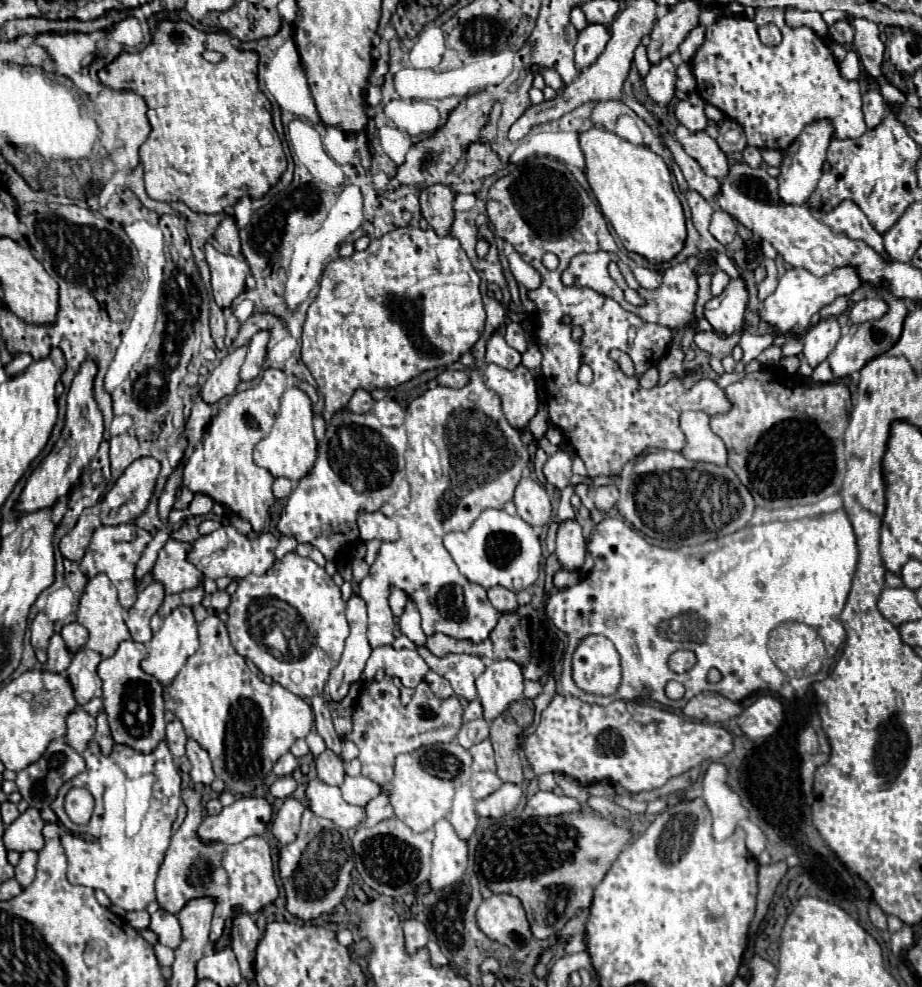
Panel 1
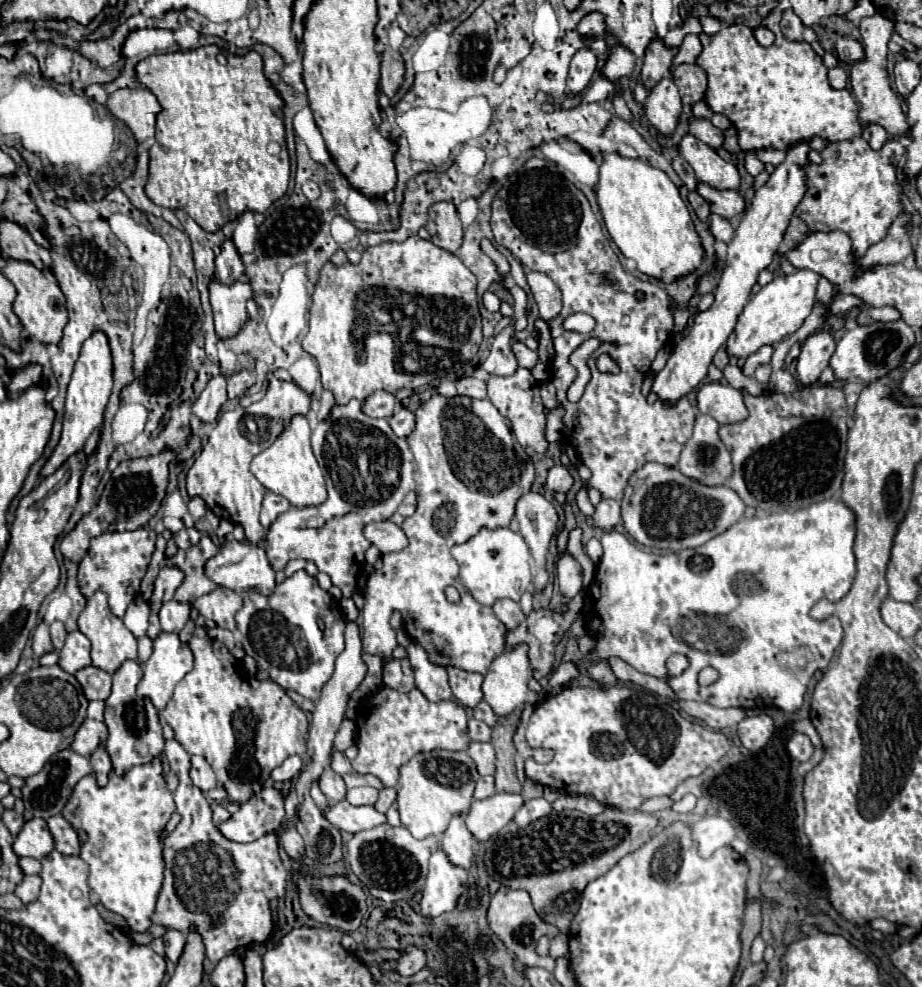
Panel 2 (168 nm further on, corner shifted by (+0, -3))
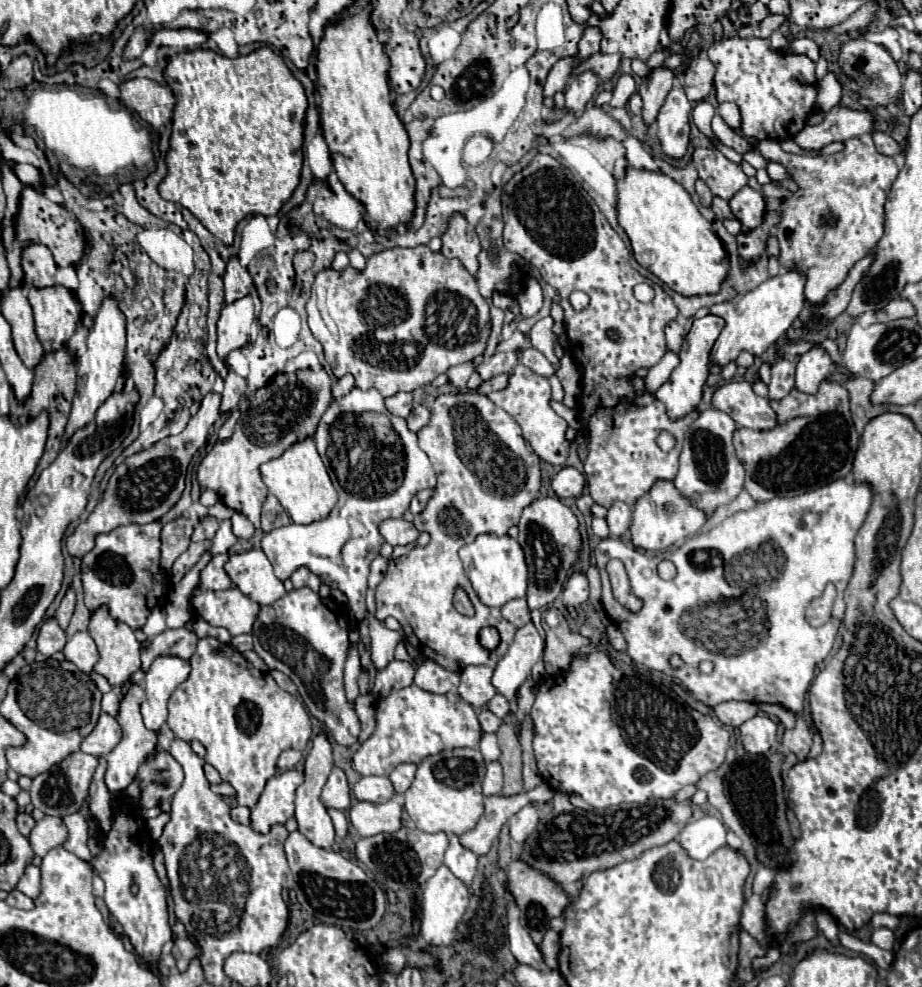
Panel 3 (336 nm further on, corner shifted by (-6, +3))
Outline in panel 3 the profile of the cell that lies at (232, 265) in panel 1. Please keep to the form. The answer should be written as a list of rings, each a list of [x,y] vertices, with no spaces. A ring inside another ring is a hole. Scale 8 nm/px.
[[[252,294],[224,304],[218,318],[218,356],[224,358],[230,350],[240,348],[248,342],[250,328],[254,322]]]

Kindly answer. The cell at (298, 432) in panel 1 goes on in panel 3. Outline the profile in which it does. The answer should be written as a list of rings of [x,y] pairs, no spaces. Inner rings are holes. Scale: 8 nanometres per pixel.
[[[310,436],[292,444],[282,456],[262,464],[260,472],[262,472],[262,480],[268,486],[270,494],[274,494],[280,500],[280,504],[286,508],[292,522],[296,524],[306,524],[318,518],[326,518],[326,514],[334,508],[338,500],[338,494],[332,486],[328,470],[324,462],[320,460],[314,438]]]

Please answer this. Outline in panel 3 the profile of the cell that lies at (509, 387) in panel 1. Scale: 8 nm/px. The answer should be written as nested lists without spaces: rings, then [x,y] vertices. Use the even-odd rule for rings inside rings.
[[[518,364],[514,372],[508,378],[508,386],[504,390],[498,390],[488,396],[496,406],[504,408],[522,428],[526,442],[530,442],[532,450],[540,456],[540,460],[552,464],[552,466],[562,466],[568,458],[568,446],[570,442],[566,440],[566,420],[560,418],[552,408],[550,408],[550,384],[544,376],[534,374],[530,368],[524,364]]]

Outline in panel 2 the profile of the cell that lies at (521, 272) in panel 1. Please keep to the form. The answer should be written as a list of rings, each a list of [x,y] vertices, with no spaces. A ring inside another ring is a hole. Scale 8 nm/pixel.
[[[526,272],[526,278],[530,284],[530,292],[540,308],[540,318],[548,324],[562,310],[560,288],[546,274],[540,272]]]

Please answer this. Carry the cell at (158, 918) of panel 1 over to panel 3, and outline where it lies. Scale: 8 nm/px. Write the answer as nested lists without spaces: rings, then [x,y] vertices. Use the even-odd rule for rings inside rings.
[[[178,938],[174,942],[174,948],[172,948],[172,956],[176,958],[178,962],[178,970],[186,970],[186,966],[190,964],[190,960],[194,956],[198,956],[198,946],[194,946],[188,938]]]

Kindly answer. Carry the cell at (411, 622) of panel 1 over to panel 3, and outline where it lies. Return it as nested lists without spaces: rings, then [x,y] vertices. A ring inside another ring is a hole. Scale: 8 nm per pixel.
[[[424,658],[416,666],[414,684],[418,684],[426,692],[444,694],[444,692],[456,692],[458,684],[460,684],[460,678],[458,678],[456,672],[450,672],[450,670],[442,668],[438,662]]]

